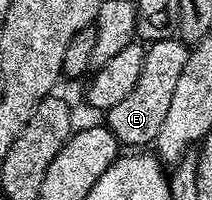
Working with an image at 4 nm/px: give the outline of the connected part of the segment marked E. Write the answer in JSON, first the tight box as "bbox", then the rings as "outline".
{"bbox":[104,39,190,150],"outline":[[[181,39],[155,40],[146,48],[144,70],[140,70],[140,78],[136,87],[104,114],[105,127],[110,129],[119,145],[127,149],[138,150],[143,146],[153,145],[160,134],[160,125],[168,114],[168,106],[172,106],[172,94],[176,91],[176,82],[184,70],[184,62],[188,62],[190,48]]]}

